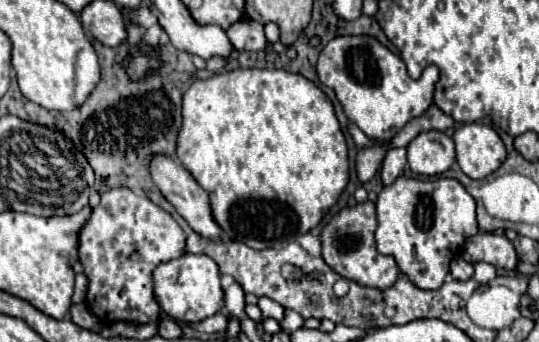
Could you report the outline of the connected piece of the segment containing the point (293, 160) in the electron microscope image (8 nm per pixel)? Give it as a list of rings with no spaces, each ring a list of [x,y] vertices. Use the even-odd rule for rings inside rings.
[[[231,70],[231,72],[219,72],[213,74],[211,78],[205,80],[195,80],[191,88],[183,94],[183,108],[181,108],[181,128],[177,134],[177,158],[179,162],[193,174],[193,178],[201,184],[201,188],[209,194],[211,200],[211,214],[215,222],[221,226],[221,230],[237,242],[247,244],[249,248],[255,250],[265,250],[265,248],[277,248],[285,242],[293,242],[297,236],[307,234],[311,228],[315,228],[321,218],[329,212],[329,208],[337,202],[339,194],[347,186],[349,180],[349,160],[347,160],[347,144],[345,136],[341,132],[341,126],[335,118],[333,106],[327,100],[327,96],[307,78],[301,74],[291,74],[285,70]]]

